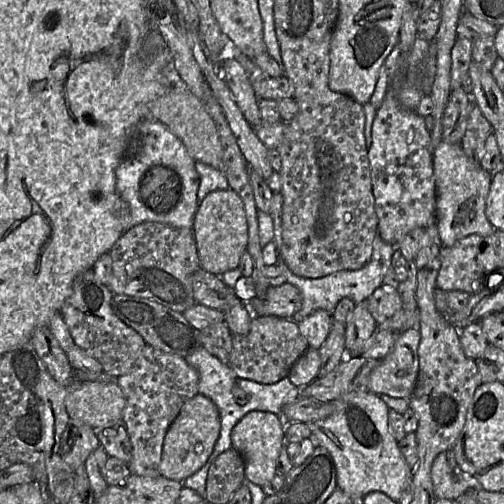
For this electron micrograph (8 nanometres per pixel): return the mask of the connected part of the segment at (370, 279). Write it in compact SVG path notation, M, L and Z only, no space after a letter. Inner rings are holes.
M377 233L373 243L373 250L370 260L358 270L342 270L321 278L303 278L293 274L288 267L282 262L278 261L278 265L284 276L286 282L297 287L302 294L302 307L292 318L299 322L306 316L310 315L316 310L324 310L332 313L338 303L343 298L351 299L356 305L361 301L366 300L370 295L380 286L386 272L392 267L392 256L397 246L385 242Z

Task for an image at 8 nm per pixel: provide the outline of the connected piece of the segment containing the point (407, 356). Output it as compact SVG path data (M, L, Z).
M416 328L398 335L392 350L370 374L370 392L378 396L411 398L419 373L420 340L421 334Z

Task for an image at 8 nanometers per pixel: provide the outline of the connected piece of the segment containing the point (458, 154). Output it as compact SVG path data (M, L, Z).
M442 140L433 152L436 188L436 225L444 247L453 246L458 240L471 234L489 236L496 229L485 213L486 199L491 185L491 173L484 170L480 162L469 158L461 145Z

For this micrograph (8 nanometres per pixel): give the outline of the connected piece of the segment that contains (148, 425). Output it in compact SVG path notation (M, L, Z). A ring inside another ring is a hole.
M146 344L133 368L117 377L116 383L126 399L122 422L132 446L131 460L127 464L129 472L157 477L165 434L182 406L198 394L198 372L184 358Z

